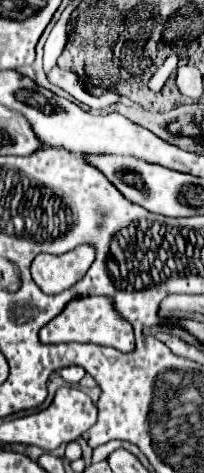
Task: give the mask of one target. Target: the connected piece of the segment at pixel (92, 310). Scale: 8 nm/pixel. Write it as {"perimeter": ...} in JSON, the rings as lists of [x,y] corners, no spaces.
{"perimeter":[[[102,296],[77,298],[68,302],[64,312],[54,316],[42,330],[40,330],[44,344],[58,344],[58,342],[92,342],[102,346],[112,346],[120,352],[134,350],[134,332],[126,320],[122,320],[114,308],[110,308],[110,300]]]}

